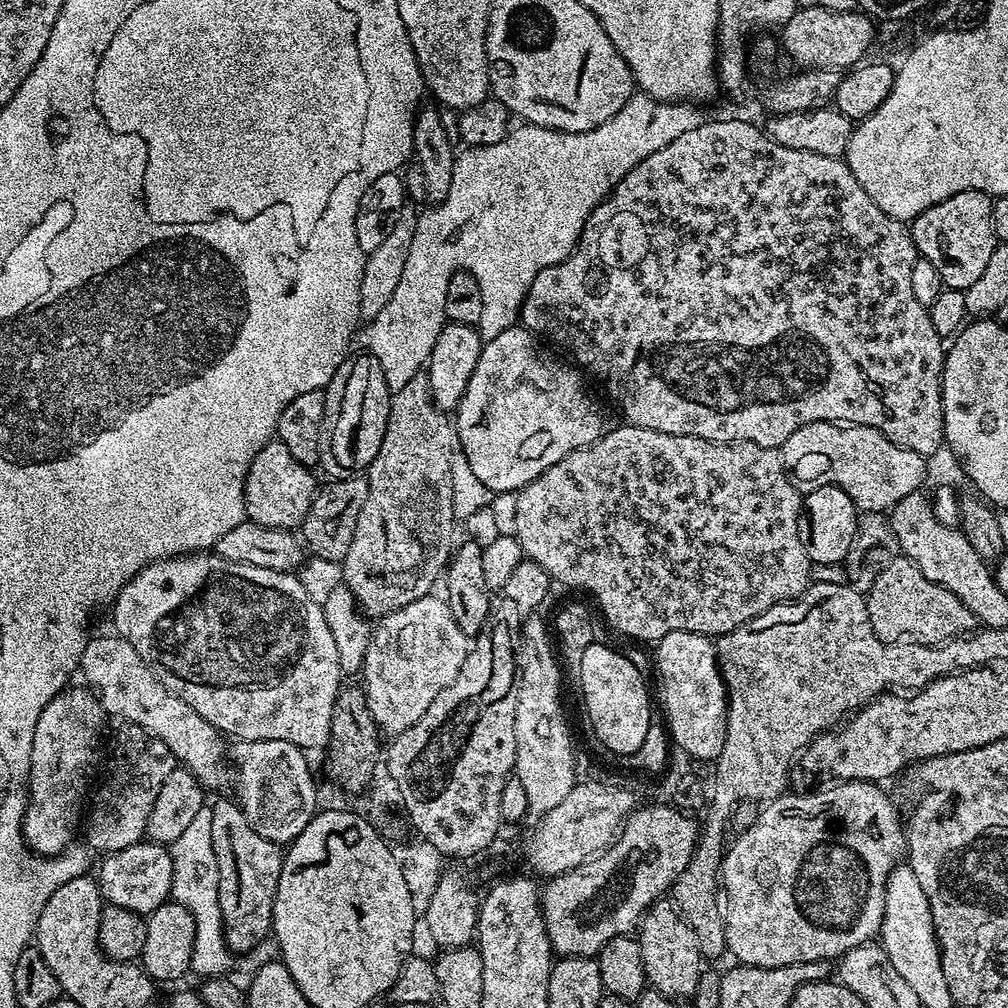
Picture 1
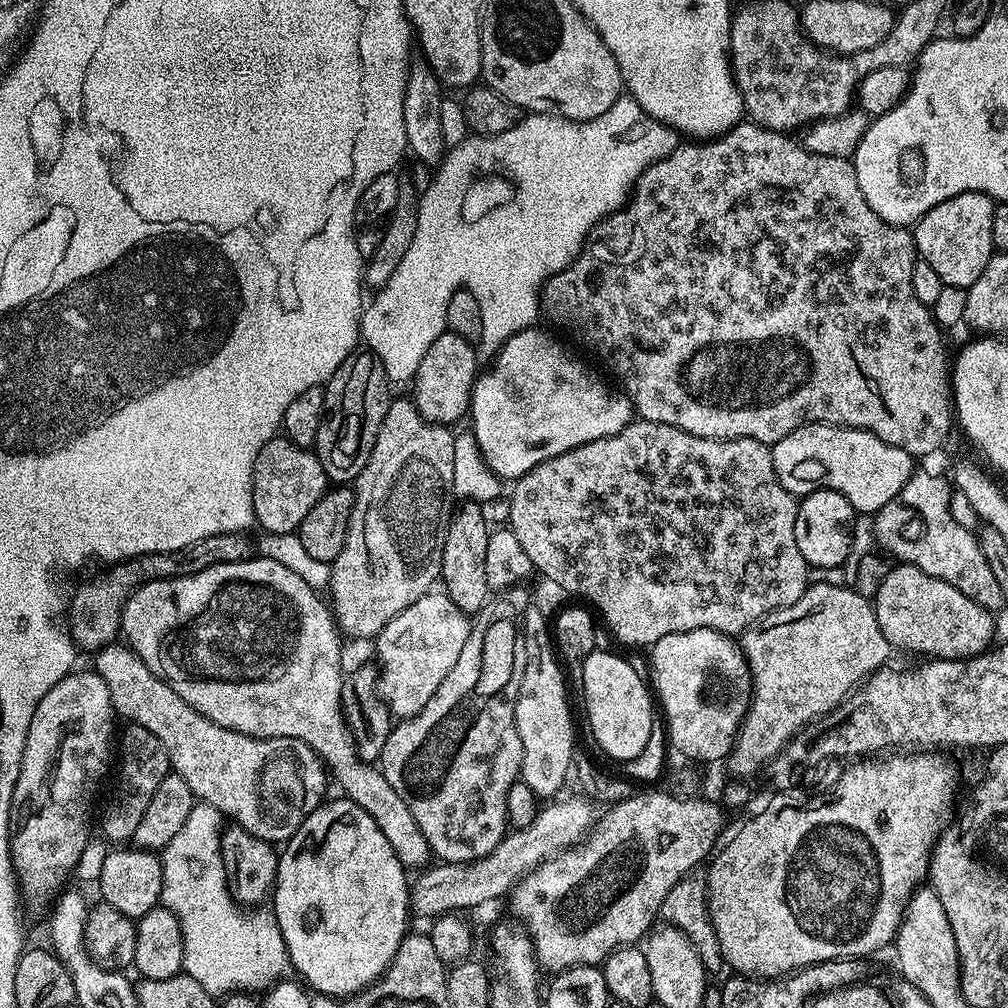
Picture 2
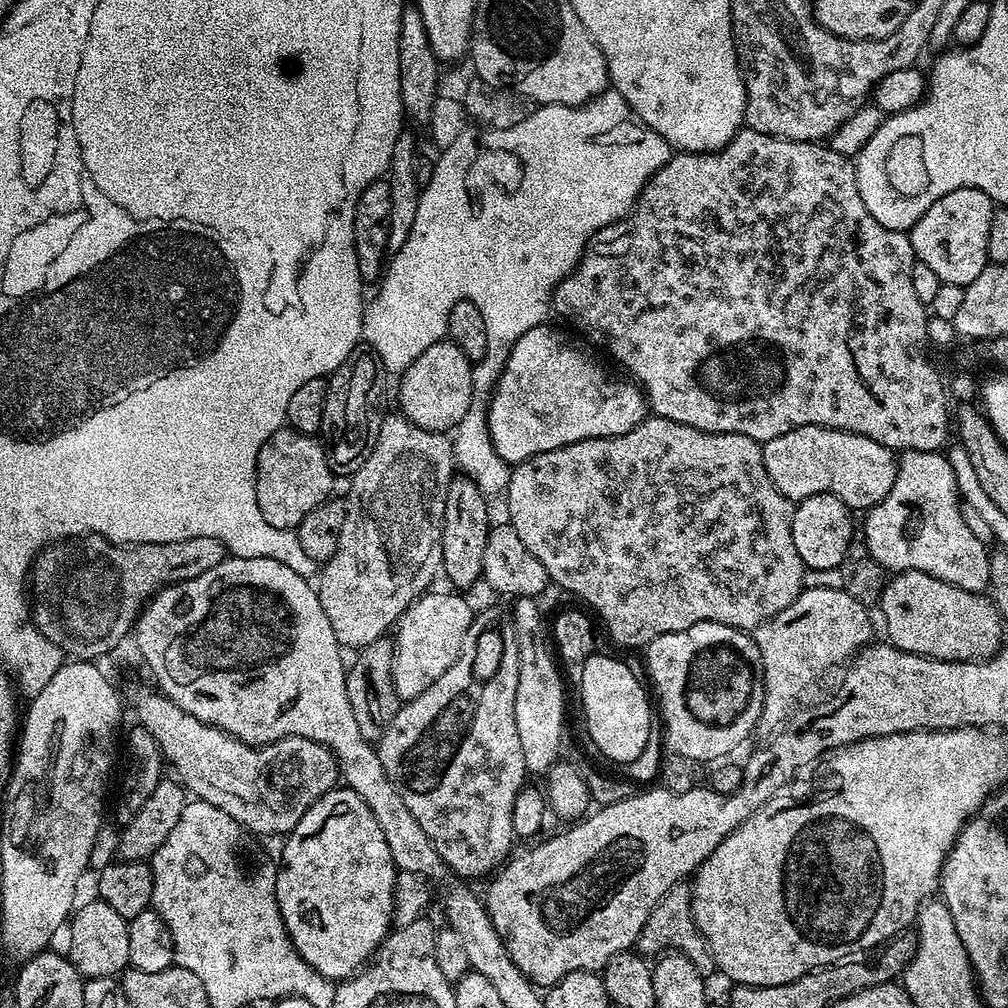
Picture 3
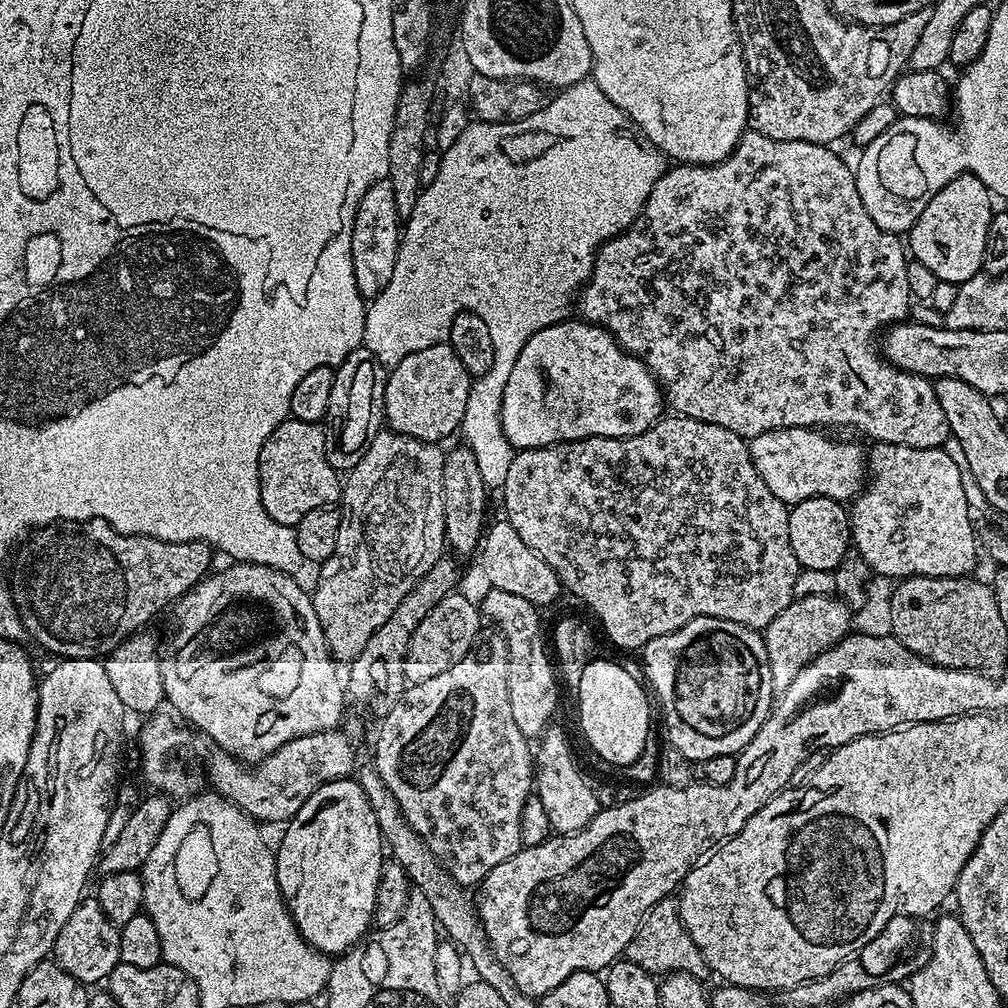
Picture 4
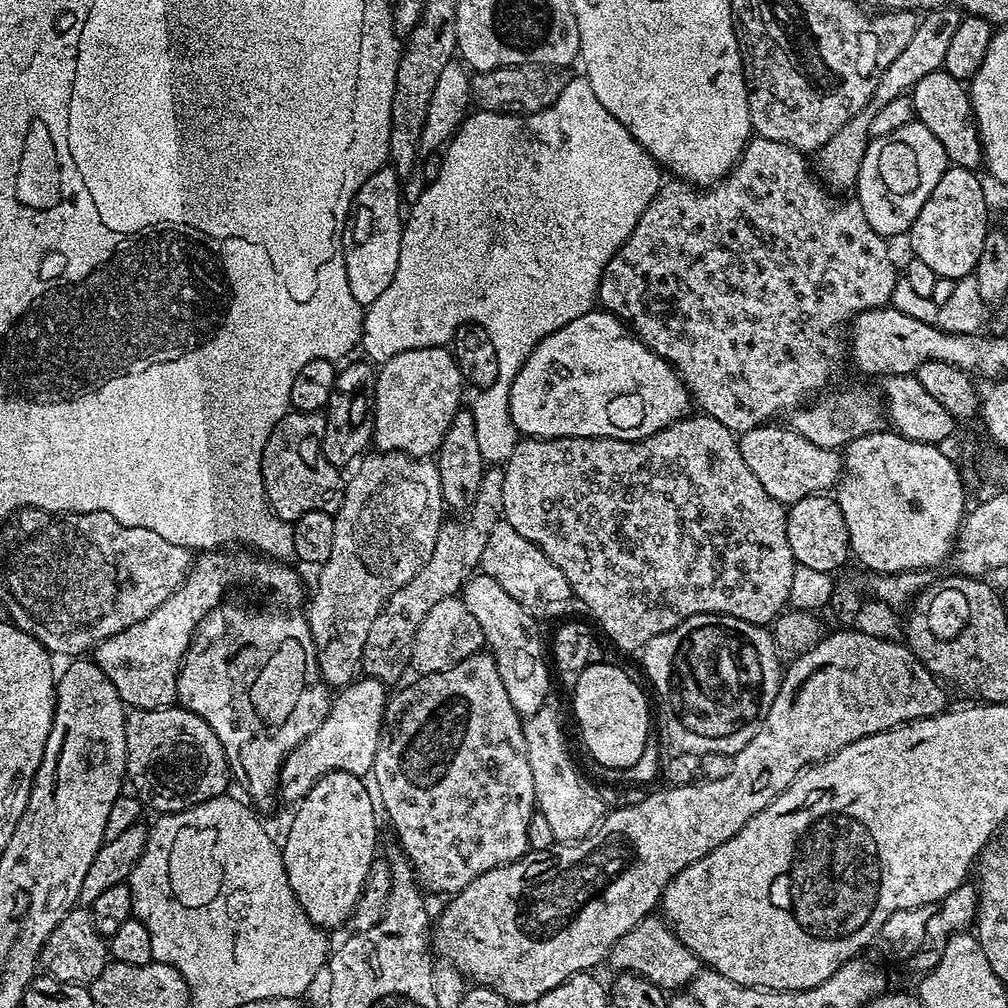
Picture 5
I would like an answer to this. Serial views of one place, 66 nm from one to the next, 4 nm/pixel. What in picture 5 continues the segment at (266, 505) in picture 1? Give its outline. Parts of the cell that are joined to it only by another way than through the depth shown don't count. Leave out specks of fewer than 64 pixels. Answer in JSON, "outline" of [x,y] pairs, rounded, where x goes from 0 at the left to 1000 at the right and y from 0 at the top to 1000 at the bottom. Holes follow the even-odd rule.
{"outline":[[[287,407],[274,420],[264,442],[260,446],[260,478],[262,492],[270,509],[289,517],[292,510],[300,508],[323,508],[332,510],[341,496],[338,465],[333,464],[319,450],[319,435],[323,427],[322,410],[295,409]]]}

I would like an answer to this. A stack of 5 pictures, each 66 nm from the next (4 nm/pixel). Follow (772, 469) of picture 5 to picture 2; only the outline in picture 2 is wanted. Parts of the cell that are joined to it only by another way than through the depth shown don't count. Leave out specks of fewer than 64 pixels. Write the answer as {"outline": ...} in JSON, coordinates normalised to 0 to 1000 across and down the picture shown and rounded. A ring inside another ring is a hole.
{"outline":[[[797,421],[792,427],[780,431],[773,438],[765,441],[768,470],[772,470],[774,481],[791,494],[803,492],[813,484],[822,484],[835,490],[853,510],[868,510],[883,498],[903,478],[907,467],[907,453],[891,442],[875,438],[865,429],[856,429],[853,425],[835,425],[832,421]]]}

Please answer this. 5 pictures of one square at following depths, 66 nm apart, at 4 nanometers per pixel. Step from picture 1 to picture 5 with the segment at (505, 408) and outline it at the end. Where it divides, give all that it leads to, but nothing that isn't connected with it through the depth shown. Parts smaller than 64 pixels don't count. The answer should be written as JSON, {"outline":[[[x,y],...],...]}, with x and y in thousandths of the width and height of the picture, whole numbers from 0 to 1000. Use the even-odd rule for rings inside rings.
{"outline":[[[588,308],[562,319],[550,331],[538,335],[514,367],[506,385],[506,415],[520,435],[545,437],[558,433],[600,433],[636,437],[688,408],[688,397],[678,373],[644,345],[616,314]]]}

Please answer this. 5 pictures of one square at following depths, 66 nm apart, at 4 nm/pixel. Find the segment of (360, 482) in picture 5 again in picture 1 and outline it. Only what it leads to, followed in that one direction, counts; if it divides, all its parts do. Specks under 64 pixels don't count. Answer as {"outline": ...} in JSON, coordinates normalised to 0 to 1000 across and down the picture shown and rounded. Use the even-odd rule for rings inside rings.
{"outline":[[[406,372],[396,387],[388,390],[388,395],[379,442],[369,461],[363,465],[363,499],[359,501],[359,510],[355,510],[355,522],[351,522],[347,546],[343,546],[339,557],[339,571],[345,577],[353,575],[351,586],[354,596],[364,600],[373,599],[376,595],[389,595],[389,603],[398,603],[432,584],[429,582],[436,571],[438,574],[450,547],[448,523],[454,520],[454,516],[450,508],[446,456],[453,436],[445,410],[429,397],[424,372]]]}

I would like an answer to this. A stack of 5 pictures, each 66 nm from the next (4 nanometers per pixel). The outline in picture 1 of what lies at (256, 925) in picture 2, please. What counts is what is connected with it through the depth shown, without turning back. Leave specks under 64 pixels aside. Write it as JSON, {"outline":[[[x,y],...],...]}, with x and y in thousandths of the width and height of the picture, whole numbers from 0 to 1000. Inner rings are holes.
{"outline":[[[209,801],[196,804],[188,819],[169,838],[173,857],[170,892],[185,899],[192,907],[192,946],[189,963],[195,964],[198,970],[223,967],[232,952],[231,945],[226,943],[222,933],[222,916],[216,899],[216,859],[212,851],[212,839],[208,835]]]}

